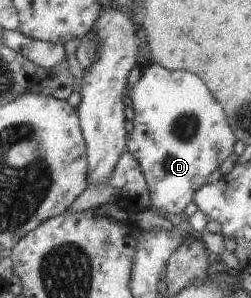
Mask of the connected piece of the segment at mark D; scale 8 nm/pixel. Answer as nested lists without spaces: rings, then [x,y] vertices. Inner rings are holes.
[[[156,63],[140,66],[141,78],[135,84],[129,84],[125,95],[130,96],[135,117],[132,120],[134,132],[126,143],[127,151],[138,161],[144,175],[150,204],[155,212],[167,212],[175,216],[184,215],[187,206],[192,202],[193,194],[200,187],[209,183],[209,176],[234,152],[235,134],[227,124],[227,114],[213,100],[207,86],[189,72],[169,71]]]

